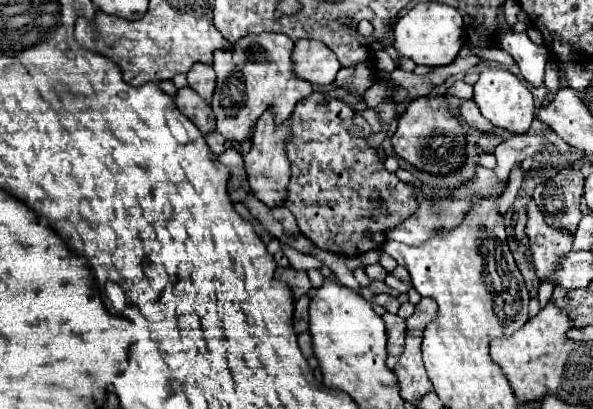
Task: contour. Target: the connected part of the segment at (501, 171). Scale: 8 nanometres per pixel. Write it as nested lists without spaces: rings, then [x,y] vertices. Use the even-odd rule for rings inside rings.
[[[525,133],[525,135],[511,135],[505,143],[501,143],[495,149],[495,157],[497,157],[497,167],[493,169],[495,175],[499,179],[507,179],[509,171],[513,169],[513,165],[517,161],[523,161],[527,157],[535,157],[537,153],[545,151],[549,145],[547,135],[533,135],[533,133]]]

